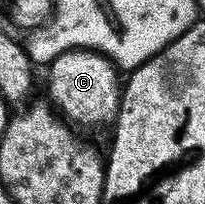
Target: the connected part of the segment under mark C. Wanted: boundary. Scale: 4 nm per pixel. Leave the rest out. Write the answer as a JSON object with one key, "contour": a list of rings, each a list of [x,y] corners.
{"contour":[[[89,50],[59,52],[56,59],[49,61],[48,68],[50,68],[49,101],[67,121],[75,120],[78,124],[102,124],[105,120],[110,122],[117,117],[120,103],[120,76],[118,80],[120,72],[114,61],[107,56]]]}

